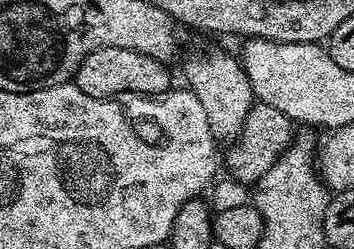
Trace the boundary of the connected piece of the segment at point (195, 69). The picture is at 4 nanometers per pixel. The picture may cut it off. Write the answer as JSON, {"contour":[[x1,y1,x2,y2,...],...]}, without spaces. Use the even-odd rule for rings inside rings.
{"contour":[[199,57,183,65,189,91,203,105,209,122,209,131,216,142,230,143,239,136,252,105,256,104,255,92,243,73,242,64,231,57]]}

